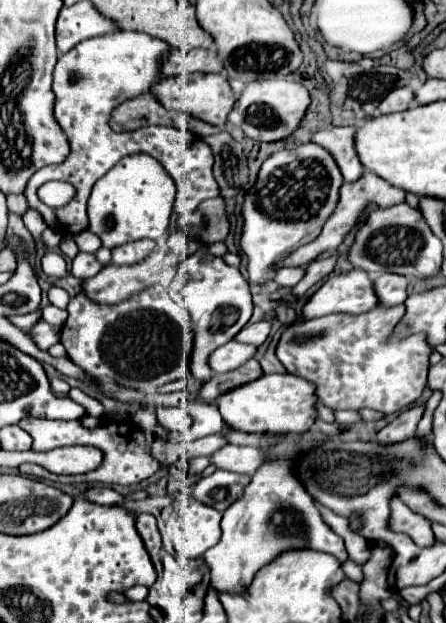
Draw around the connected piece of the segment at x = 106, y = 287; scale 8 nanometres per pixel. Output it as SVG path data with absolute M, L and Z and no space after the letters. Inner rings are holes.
M169 234L167 242L157 248L157 252L153 250L153 254L141 262L141 264L133 264L133 266L117 266L117 264L111 264L111 266L105 266L105 270L99 272L99 276L93 276L93 278L87 278L83 282L83 290L89 294L89 298L93 298L95 302L101 302L101 304L113 304L113 302L121 302L121 298L129 298L129 294L137 292L137 290L143 290L145 286L151 286L151 284L157 284L161 282L163 286L169 286L173 276L175 276L175 270L177 270L177 264L187 258L189 254L193 254L195 250L199 250L201 242L193 242L193 240L187 240L185 234Z

